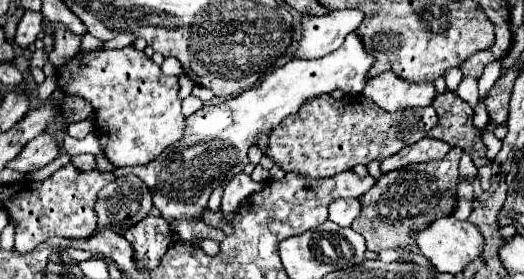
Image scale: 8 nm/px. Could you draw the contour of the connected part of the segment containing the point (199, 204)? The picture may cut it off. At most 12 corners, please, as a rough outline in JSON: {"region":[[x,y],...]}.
{"region":[[352,32],[258,88],[186,118],[146,166],[160,216],[204,220],[208,196],[260,134],[332,90],[360,94],[376,62]]}

